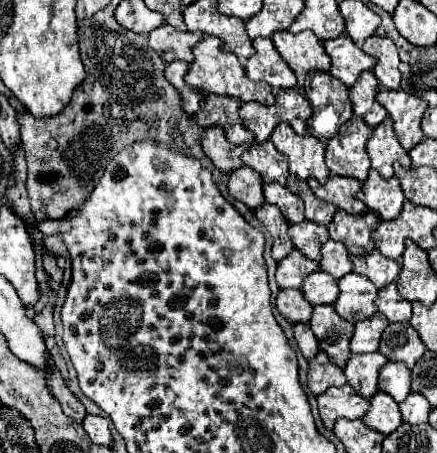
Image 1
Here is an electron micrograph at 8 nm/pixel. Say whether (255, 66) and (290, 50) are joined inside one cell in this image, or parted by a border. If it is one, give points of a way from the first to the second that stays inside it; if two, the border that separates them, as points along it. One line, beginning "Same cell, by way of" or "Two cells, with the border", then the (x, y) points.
Two cells, with the border (272, 38), (277, 52), (295, 73), (297, 88)

